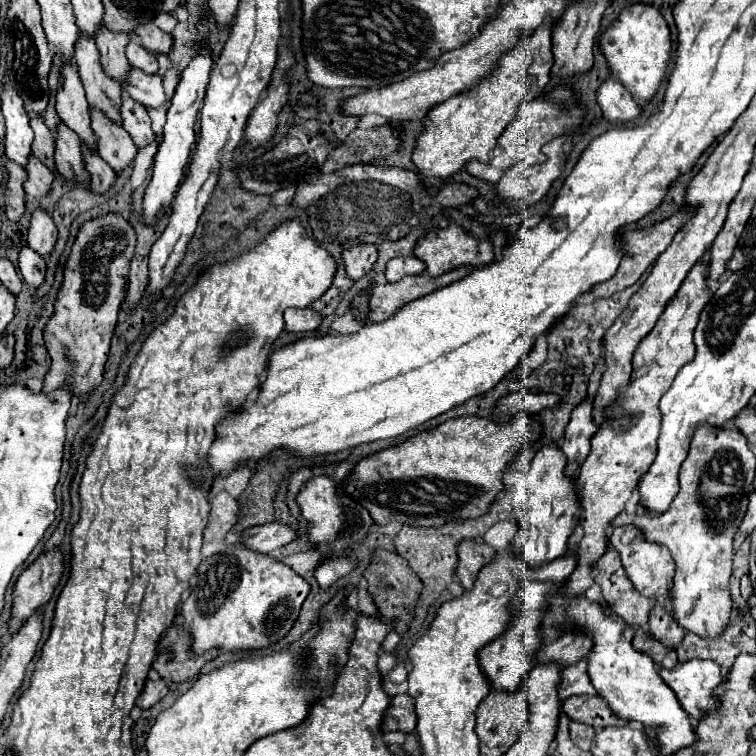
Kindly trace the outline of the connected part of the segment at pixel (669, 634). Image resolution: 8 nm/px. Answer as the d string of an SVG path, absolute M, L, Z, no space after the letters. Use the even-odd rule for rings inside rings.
M658 600L656 606L652 608L648 626L650 626L652 638L656 638L664 646L676 648L684 640L684 628L676 624L676 620L672 618L672 612L666 608L662 600Z

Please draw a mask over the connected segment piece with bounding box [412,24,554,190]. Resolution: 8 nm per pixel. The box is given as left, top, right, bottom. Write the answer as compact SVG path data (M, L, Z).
M542 24L538 30L528 34L512 52L502 56L496 70L478 86L448 98L444 104L438 104L428 112L428 124L422 136L416 140L412 160L430 190L436 190L436 186L426 178L446 178L458 172L472 158L488 162L500 134L516 118L516 108L520 108L522 102L530 102L544 94L550 80L550 68L554 64L548 30L548 24Z

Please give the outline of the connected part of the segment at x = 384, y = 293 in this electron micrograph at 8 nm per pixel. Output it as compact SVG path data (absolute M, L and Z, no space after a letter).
M460 266L460 268L454 268L438 278L430 278L428 274L426 276L418 274L418 276L406 276L396 284L378 282L372 288L368 320L370 322L384 322L390 316L394 316L396 310L406 306L408 302L428 296L428 294L432 294L452 282L458 282L464 276L468 276L472 270L474 270L474 266Z

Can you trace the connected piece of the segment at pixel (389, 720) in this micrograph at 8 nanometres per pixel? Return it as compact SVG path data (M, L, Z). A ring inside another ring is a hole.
M398 694L392 698L392 706L386 710L382 730L398 730L404 734L416 734L416 712L414 700L408 694Z

